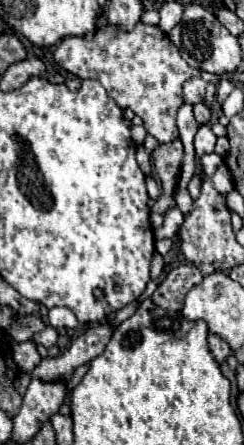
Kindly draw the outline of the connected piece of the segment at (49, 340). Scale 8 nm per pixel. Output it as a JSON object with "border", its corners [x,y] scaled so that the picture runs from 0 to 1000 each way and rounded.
{"border":[[[184,735],[176,744],[135,757],[135,766],[201,784],[201,780],[217,780],[234,771],[234,744],[217,735]]]}

